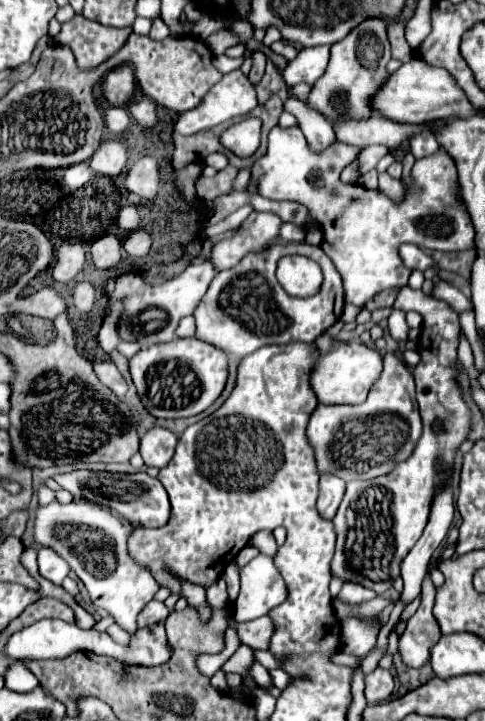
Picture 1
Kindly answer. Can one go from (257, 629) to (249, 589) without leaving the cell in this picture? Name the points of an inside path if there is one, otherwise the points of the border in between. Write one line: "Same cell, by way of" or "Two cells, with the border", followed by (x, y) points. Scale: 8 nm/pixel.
Two cells, with the border (232, 608), (235, 619), (239, 623), (252, 621), (261, 618), (262, 616), (268, 615)

